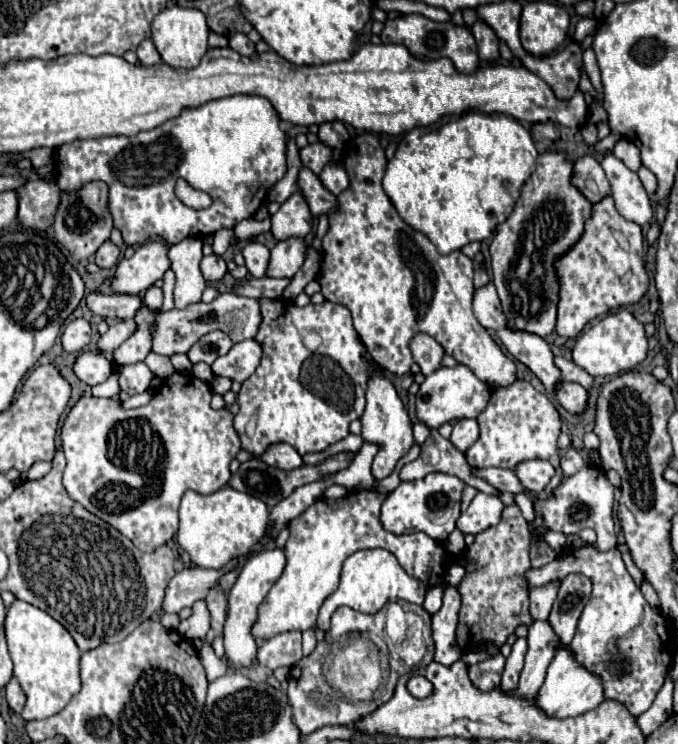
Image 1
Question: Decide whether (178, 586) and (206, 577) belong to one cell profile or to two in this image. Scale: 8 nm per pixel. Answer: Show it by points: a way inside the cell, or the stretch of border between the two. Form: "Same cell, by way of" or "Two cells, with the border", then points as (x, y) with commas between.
Same cell, by way of (192, 585)

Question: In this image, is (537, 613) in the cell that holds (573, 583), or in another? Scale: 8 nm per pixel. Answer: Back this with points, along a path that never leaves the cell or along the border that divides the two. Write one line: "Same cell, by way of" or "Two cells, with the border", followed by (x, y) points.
Two cells, with the border (547, 621), (554, 600), (556, 599), (561, 581)

